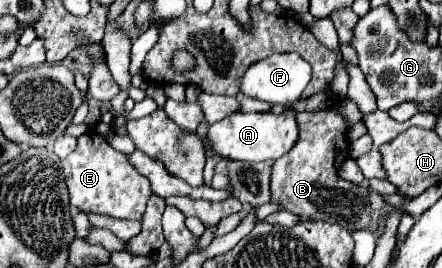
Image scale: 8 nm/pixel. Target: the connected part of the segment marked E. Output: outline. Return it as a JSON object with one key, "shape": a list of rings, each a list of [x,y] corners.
{"shape":[[[95,131],[77,137],[77,149],[63,161],[63,175],[71,205],[77,209],[105,213],[117,219],[143,219],[147,201],[151,197],[149,181],[129,163],[129,155],[115,151],[107,139]]]}

